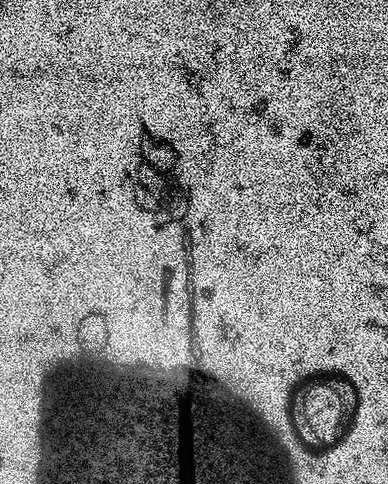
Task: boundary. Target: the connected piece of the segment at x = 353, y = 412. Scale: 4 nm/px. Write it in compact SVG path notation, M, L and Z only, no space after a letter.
M340 368L304 372L304 376L292 380L292 388L288 388L288 404L284 404L288 432L292 432L292 440L296 440L308 456L324 456L324 452L340 448L340 444L352 436L356 416L360 416L360 404L364 404L364 396L360 396L360 388L356 388L356 380L352 380L348 372L340 372Z

